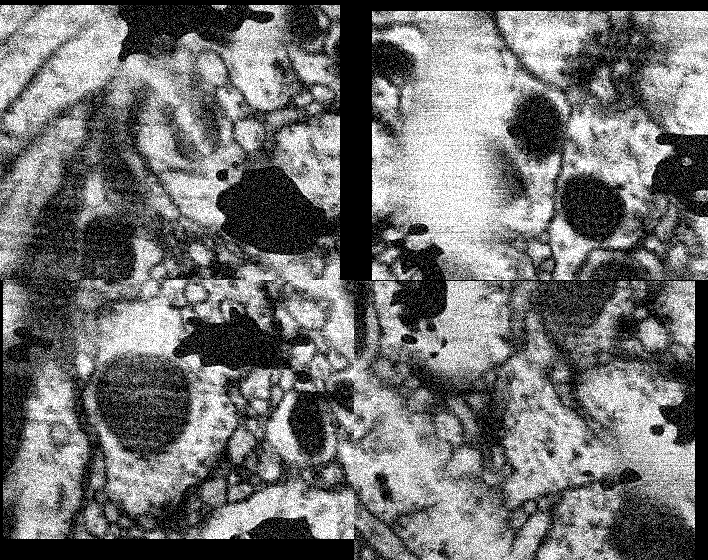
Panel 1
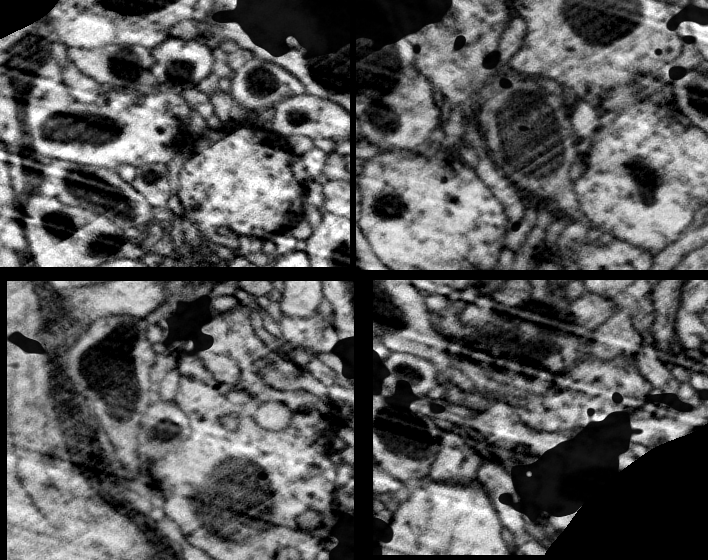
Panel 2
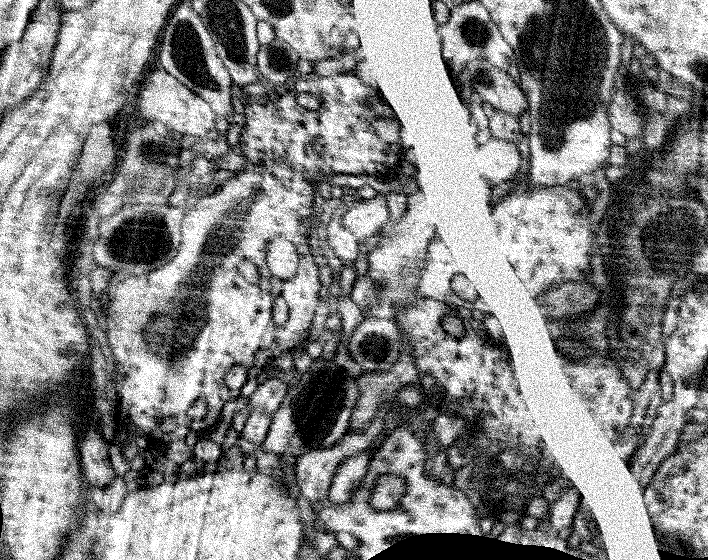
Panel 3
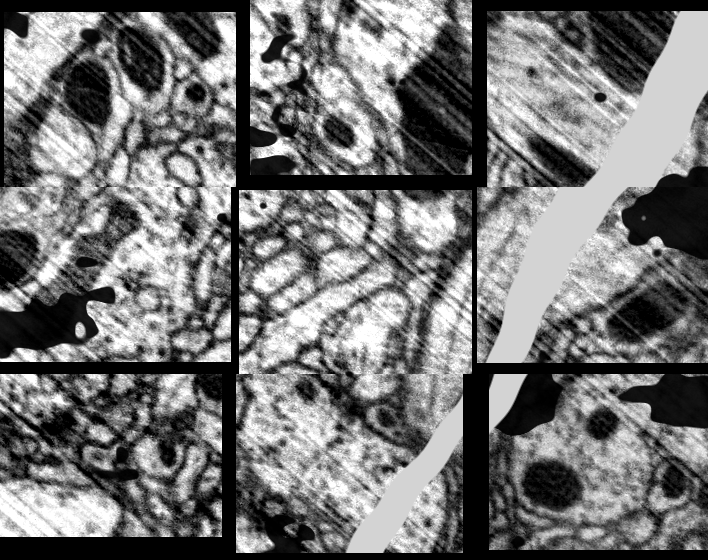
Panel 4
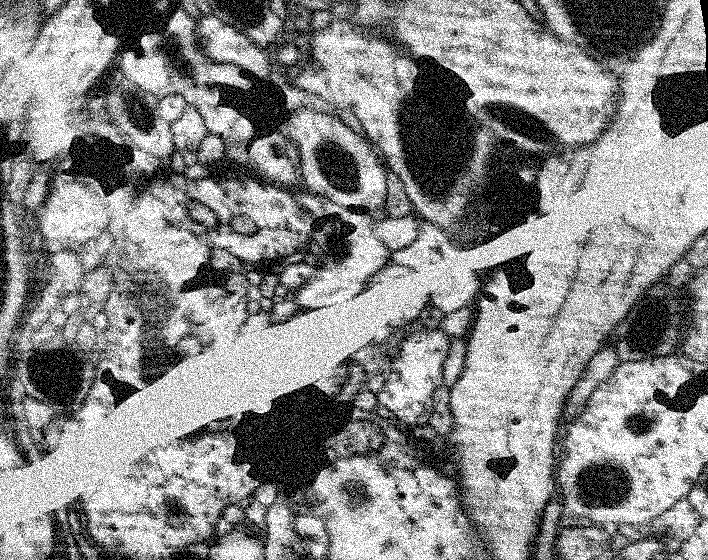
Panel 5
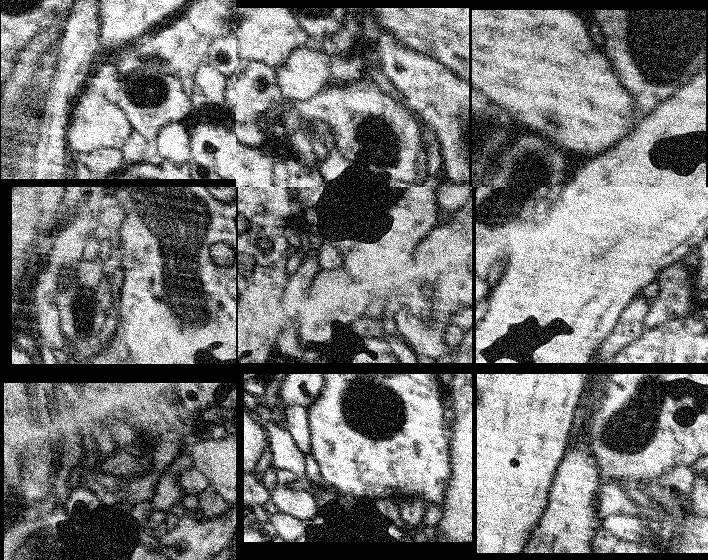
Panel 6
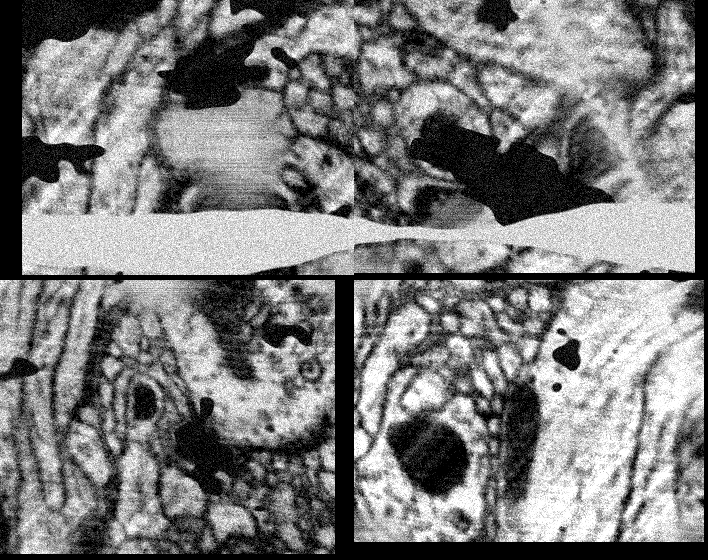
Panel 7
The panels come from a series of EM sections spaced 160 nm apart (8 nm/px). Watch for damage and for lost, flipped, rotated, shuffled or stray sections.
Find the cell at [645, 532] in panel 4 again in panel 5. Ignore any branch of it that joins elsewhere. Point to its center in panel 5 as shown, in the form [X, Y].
[681, 522]

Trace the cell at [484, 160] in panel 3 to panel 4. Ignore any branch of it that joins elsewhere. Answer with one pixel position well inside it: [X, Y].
[353, 219]

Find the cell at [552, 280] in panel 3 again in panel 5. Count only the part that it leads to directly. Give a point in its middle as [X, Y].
[416, 373]

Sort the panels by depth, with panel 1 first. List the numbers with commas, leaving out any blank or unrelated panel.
1, 2, 3, 4, 5, 6, 7

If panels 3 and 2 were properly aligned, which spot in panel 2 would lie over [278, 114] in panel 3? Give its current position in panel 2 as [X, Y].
[174, 228]

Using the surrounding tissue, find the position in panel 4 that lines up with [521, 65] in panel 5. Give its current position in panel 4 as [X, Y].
[535, 81]

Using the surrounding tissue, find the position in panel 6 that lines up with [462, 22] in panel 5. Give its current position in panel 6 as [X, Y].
[527, 29]

